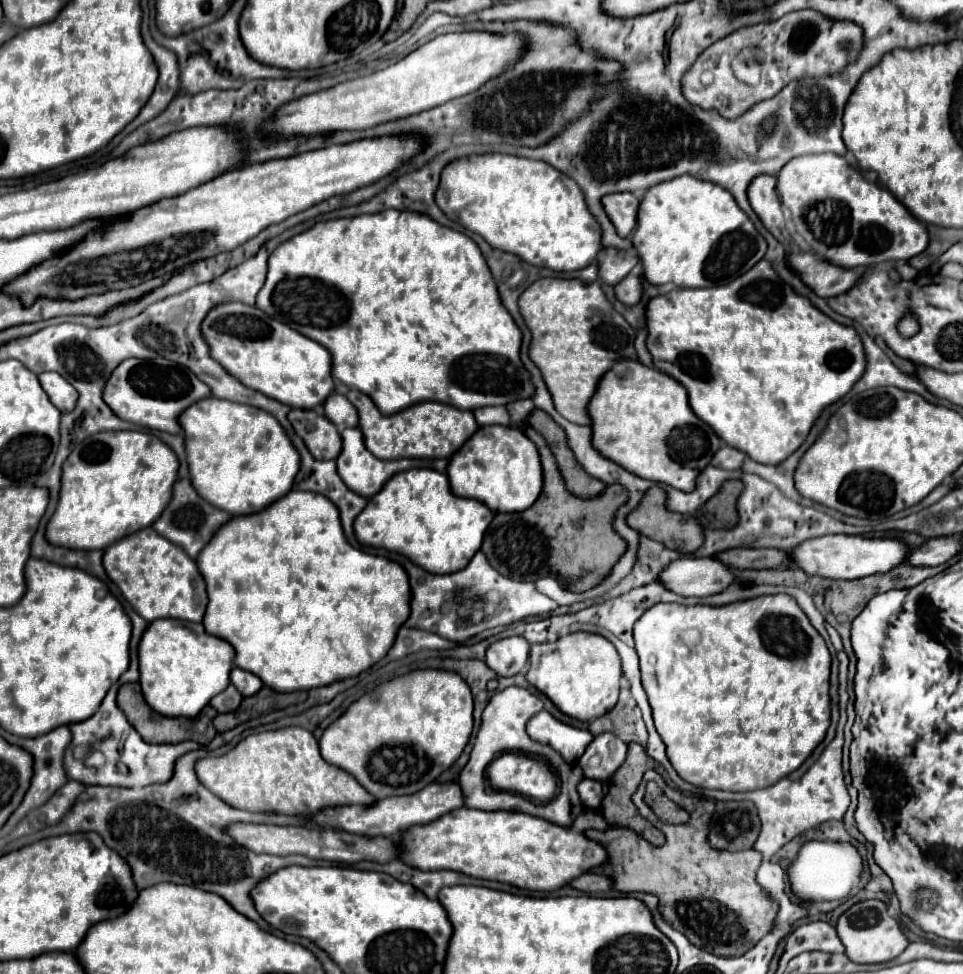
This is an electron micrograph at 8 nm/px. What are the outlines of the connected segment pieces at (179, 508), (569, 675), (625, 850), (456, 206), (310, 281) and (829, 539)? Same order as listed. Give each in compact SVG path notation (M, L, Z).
M183 478L173 484L173 498L167 504L167 508L163 510L163 514L153 522L153 530L155 532L159 530L161 536L165 536L169 542L181 546L195 560L197 554L201 552L201 548L211 540L213 532L219 526L223 526L229 518L231 516L225 510L219 510L219 508L211 506L207 500L203 500L191 486L189 478Z
M573 632L553 642L533 644L527 682L543 692L563 714L589 722L613 708L619 698L621 660L615 646L601 634Z
M641 782L637 788L637 808L653 826L665 832L667 842L663 846L653 846L629 828L609 828L605 832L599 832L593 828L585 830L585 836L589 840L599 842L609 854L607 862L599 868L603 870L601 874L609 876L613 880L613 888L619 892L647 892L647 894L657 896L663 920L675 930L679 930L681 934L685 934L691 940L691 944L695 944L697 948L705 948L707 952L715 956L725 956L725 958L745 954L749 948L753 948L753 944L757 944L757 940L761 940L761 936L769 932L777 914L777 904L769 896L765 896L761 886L755 882L755 874L761 864L761 854L753 848L729 852L729 850L715 850L709 846L707 842L709 820L715 810L715 804L709 798L685 794L685 810L689 810L691 814L689 822L677 824L677 826L661 824L655 812L645 804L645 786L647 782Z
M493 152L479 156L471 154L461 160L449 162L441 172L435 202L451 220L455 220L459 210L457 220L467 230L483 236L493 248L511 252L533 266L543 266L559 272L581 270L595 260L597 248L601 248L601 228L597 228L597 220L589 216L581 188L577 188L577 184L569 180L569 176L557 172L553 166L543 164L541 160Z
M385 210L381 214L359 214L359 216L349 216L349 218L321 220L313 224L309 230L285 240L273 250L273 256L269 256L267 280L257 294L257 308L261 308L271 318L281 320L283 324L291 326L293 330L301 332L303 336L323 344L331 354L333 378L367 394L383 414L395 414L413 404L427 402L427 400L443 402L459 410L475 410L481 406L505 406L509 404L509 400L521 400L521 398L533 396L533 384L529 380L527 370L523 370L523 364L519 360L521 330L515 326L513 318L501 304L491 270L479 246L469 236L439 224L427 214L417 214L409 210L407 212L405 210L403 212Z
M831 534L809 538L787 552L793 560L791 566L805 570L809 576L821 578L841 578L841 580L855 580L877 572L889 572L895 566L905 562L909 548L897 538L863 538L863 536L847 536L847 534Z

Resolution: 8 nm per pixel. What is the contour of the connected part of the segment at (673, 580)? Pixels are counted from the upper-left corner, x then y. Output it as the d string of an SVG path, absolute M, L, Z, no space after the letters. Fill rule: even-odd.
M679 558L669 562L659 574L659 584L679 596L717 594L733 580L733 570L713 558Z

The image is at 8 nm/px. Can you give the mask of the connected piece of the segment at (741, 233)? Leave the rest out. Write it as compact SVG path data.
M677 176L675 180L667 180L667 182L659 182L653 188L649 188L645 192L645 196L641 198L639 204L639 212L637 212L637 226L633 230L633 248L637 250L643 268L645 268L645 278L651 284L675 284L679 288L709 288L709 286L717 286L717 284L725 284L735 276L741 276L741 272L747 272L749 268L753 268L753 264L757 264L763 256L765 256L765 238L755 230L753 222L745 216L745 212L741 212L741 208L737 208L737 204L733 204L733 196L729 196L729 192L725 192L721 186L713 184L713 182L705 182L705 180L697 180L695 176Z

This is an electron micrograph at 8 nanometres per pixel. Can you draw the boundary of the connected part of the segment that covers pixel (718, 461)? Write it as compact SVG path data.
M723 446L715 452L715 456L711 458L711 464L717 468L725 468L725 470L739 470L741 460L745 460L743 452L739 452L737 448L731 448L731 446Z

